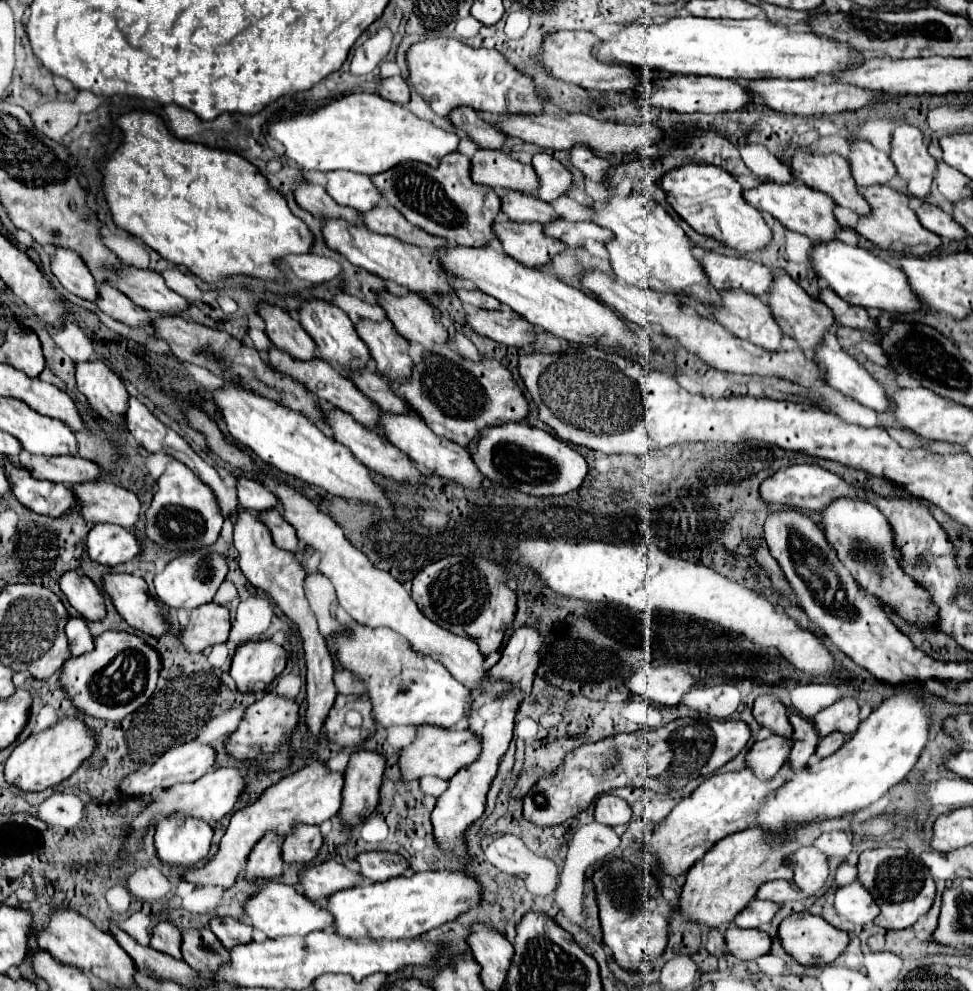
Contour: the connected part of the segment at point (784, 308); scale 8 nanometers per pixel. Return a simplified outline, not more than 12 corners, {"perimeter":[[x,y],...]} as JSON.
{"perimeter":[[785,272],[765,296],[777,324],[811,354],[835,326],[831,310]]}

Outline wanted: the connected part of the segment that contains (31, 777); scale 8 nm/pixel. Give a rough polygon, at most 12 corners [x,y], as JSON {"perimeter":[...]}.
{"perimeter":[[77,718],[29,736],[5,764],[5,780],[41,792],[93,754]]}

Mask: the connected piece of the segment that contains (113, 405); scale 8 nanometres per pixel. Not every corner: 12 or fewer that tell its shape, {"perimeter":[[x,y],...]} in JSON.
{"perimeter":[[103,362],[75,366],[91,408],[127,430],[127,388]]}

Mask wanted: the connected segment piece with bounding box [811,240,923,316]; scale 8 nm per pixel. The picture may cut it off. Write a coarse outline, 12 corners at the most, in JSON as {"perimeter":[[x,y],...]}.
{"perimeter":[[839,240],[813,246],[819,278],[849,304],[923,310],[905,272]]}

